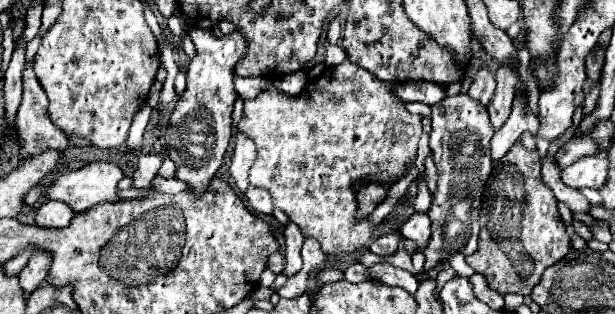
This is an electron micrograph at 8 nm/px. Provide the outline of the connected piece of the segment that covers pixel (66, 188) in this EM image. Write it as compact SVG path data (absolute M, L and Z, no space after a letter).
M91 162L79 170L59 174L47 184L45 196L69 204L73 212L85 212L101 202L117 202L117 182L121 178L123 170L117 164Z

